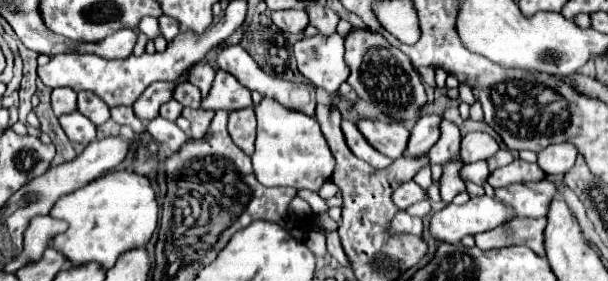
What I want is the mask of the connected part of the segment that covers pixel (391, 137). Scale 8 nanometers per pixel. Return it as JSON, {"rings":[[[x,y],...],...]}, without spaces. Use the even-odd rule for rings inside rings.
{"rings":[[[360,119],[358,123],[360,133],[366,137],[366,141],[384,153],[390,159],[400,159],[406,151],[408,145],[408,129],[404,125],[392,125],[392,123],[382,123],[382,121],[372,121],[372,119]]]}

